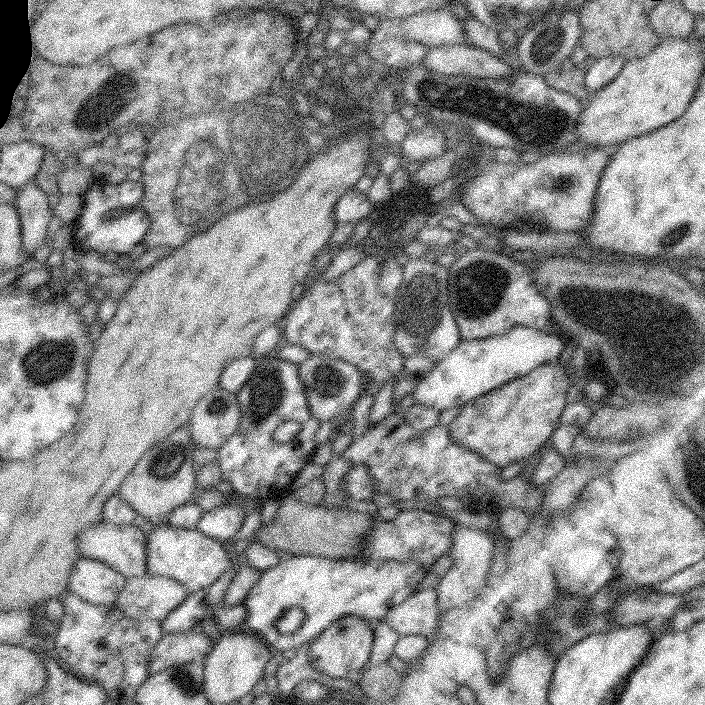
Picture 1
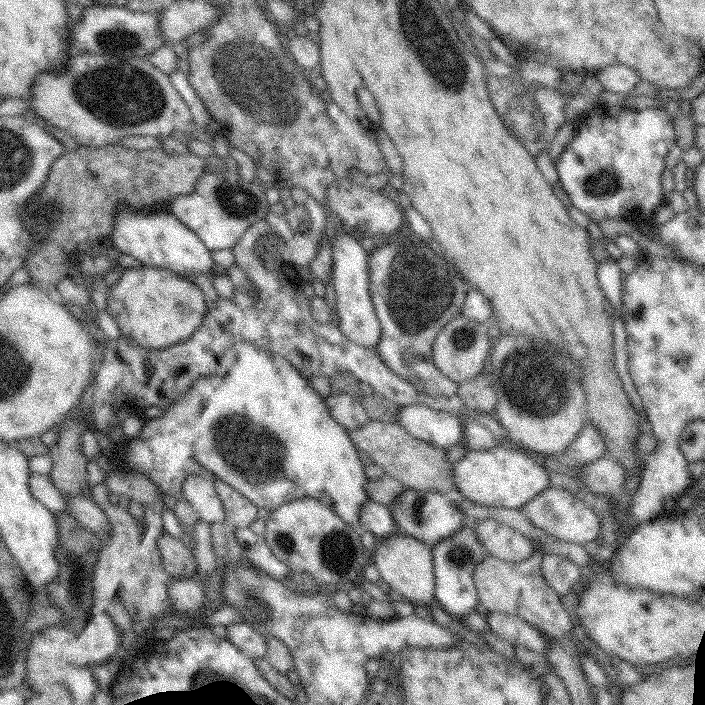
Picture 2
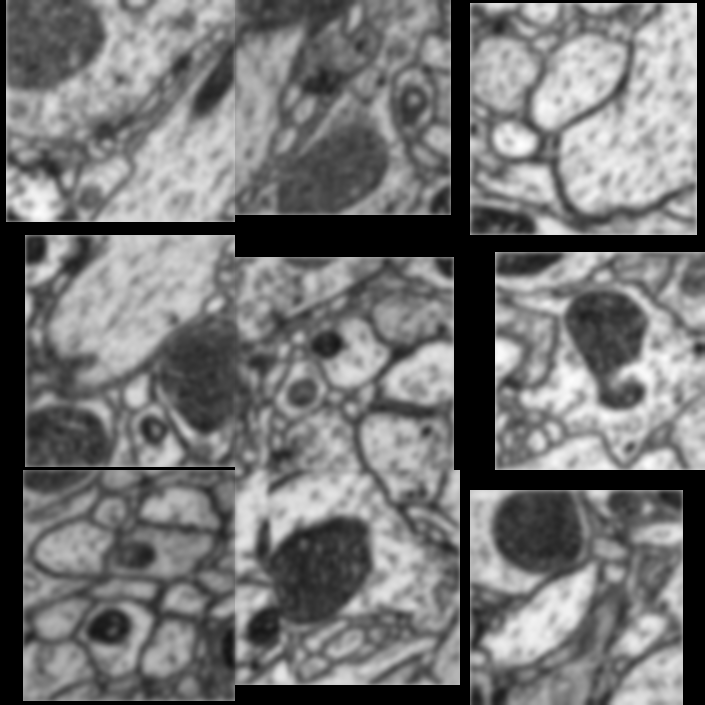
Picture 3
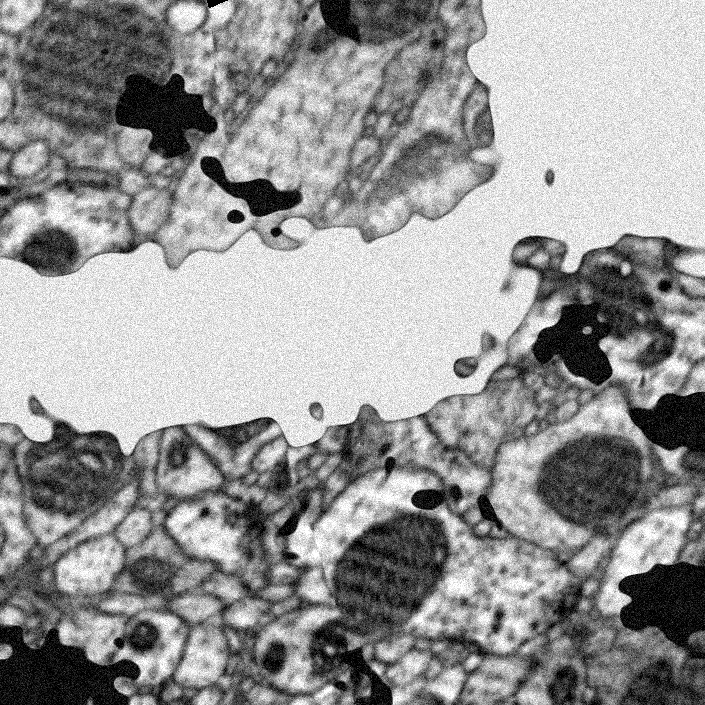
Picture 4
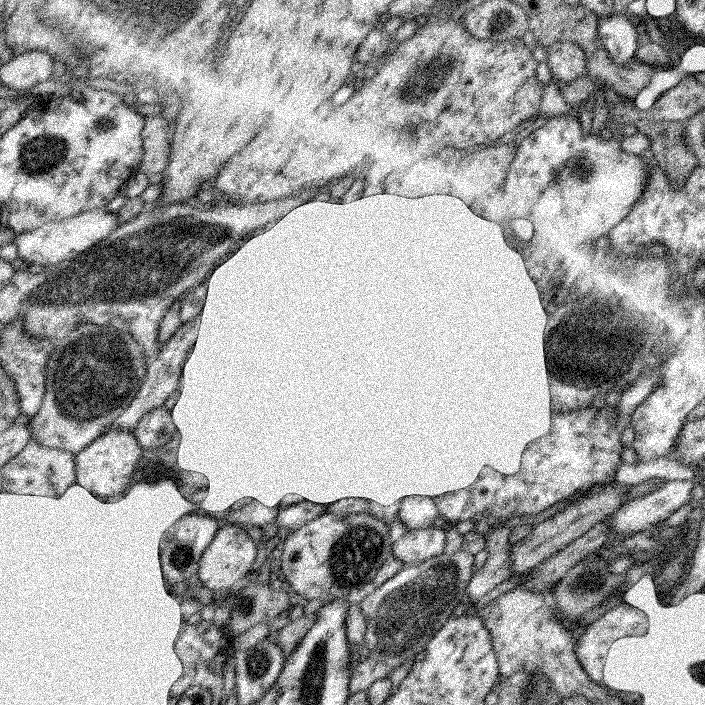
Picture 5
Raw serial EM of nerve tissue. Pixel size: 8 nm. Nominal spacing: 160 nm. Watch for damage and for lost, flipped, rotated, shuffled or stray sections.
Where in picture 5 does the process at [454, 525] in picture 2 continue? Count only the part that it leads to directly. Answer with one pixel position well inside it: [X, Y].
[291, 518]

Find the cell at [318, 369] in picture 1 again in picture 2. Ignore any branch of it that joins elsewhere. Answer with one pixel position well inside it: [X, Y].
[357, 320]

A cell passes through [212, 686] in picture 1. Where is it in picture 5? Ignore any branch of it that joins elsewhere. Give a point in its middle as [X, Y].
[228, 558]

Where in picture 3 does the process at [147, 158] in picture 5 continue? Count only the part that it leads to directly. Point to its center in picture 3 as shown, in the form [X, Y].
[95, 181]

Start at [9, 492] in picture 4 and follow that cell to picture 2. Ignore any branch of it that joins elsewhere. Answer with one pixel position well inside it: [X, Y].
[590, 446]

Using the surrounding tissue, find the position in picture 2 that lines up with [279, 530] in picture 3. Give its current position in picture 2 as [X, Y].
[286, 404]

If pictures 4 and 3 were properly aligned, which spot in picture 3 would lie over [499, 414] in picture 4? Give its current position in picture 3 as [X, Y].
[439, 446]

